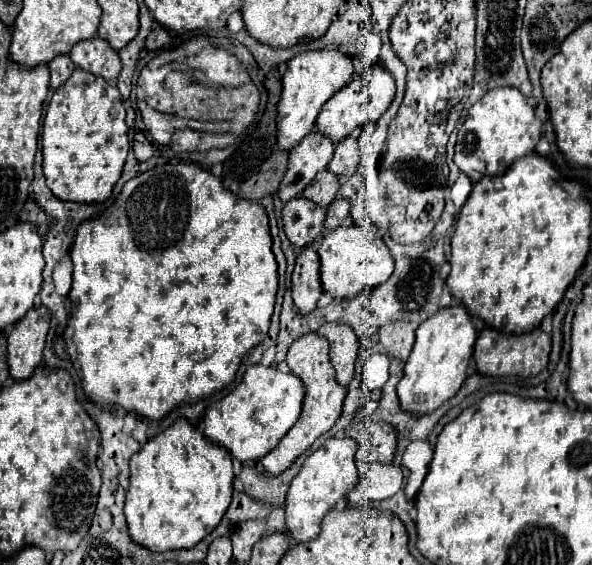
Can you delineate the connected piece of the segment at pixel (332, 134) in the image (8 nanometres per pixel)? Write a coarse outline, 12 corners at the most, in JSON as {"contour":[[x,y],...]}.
{"contour":[[376,64],[324,104],[316,128],[332,142],[376,122],[396,80]]}

